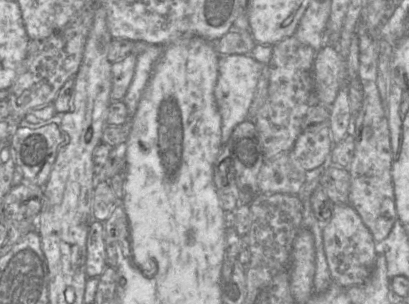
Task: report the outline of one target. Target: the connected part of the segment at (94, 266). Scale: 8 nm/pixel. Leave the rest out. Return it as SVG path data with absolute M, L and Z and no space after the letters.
M91 221L86 244L86 275L88 278L99 278L108 266L104 243L104 222Z

